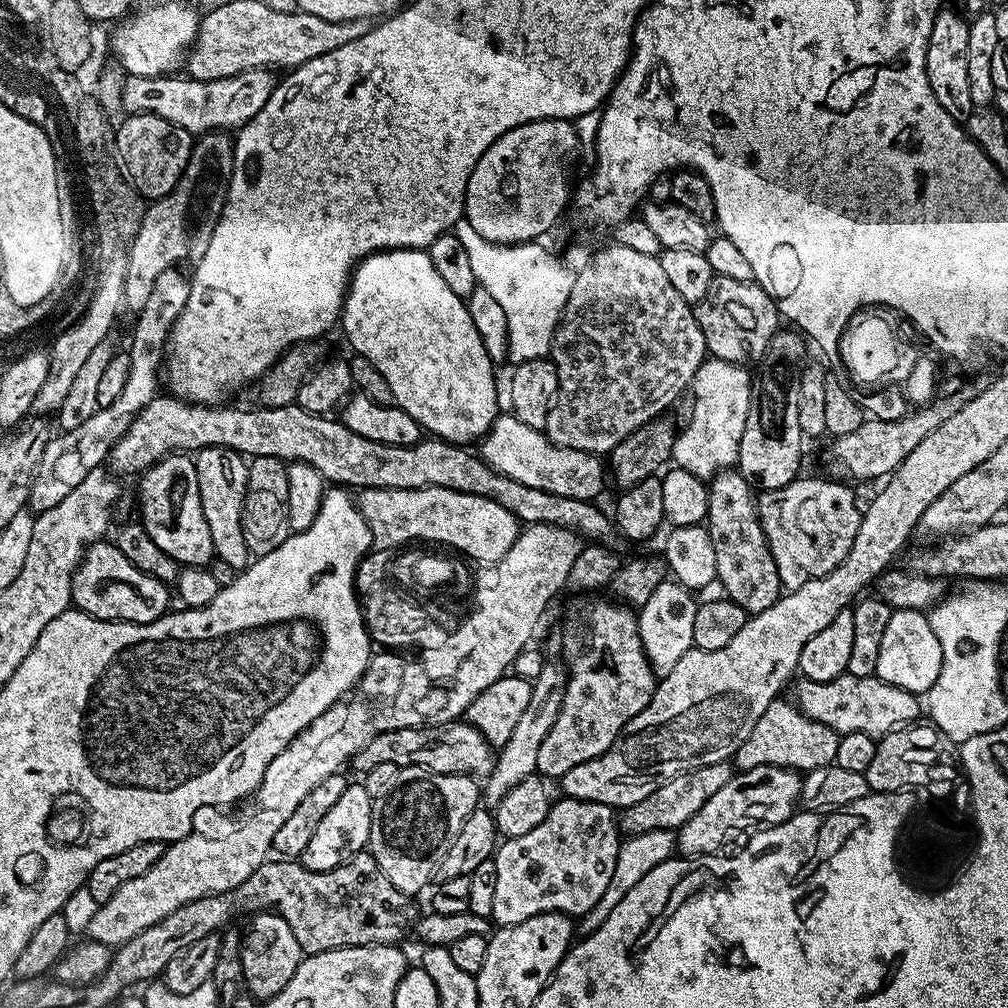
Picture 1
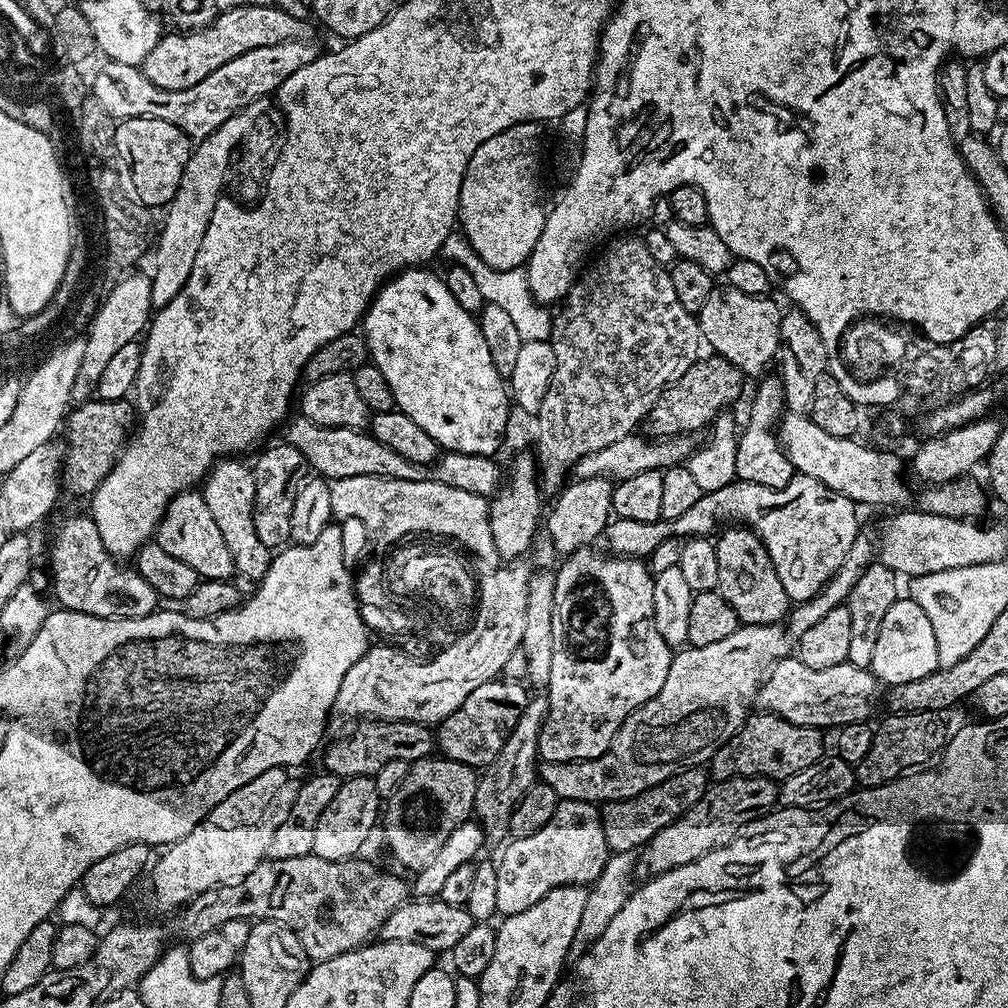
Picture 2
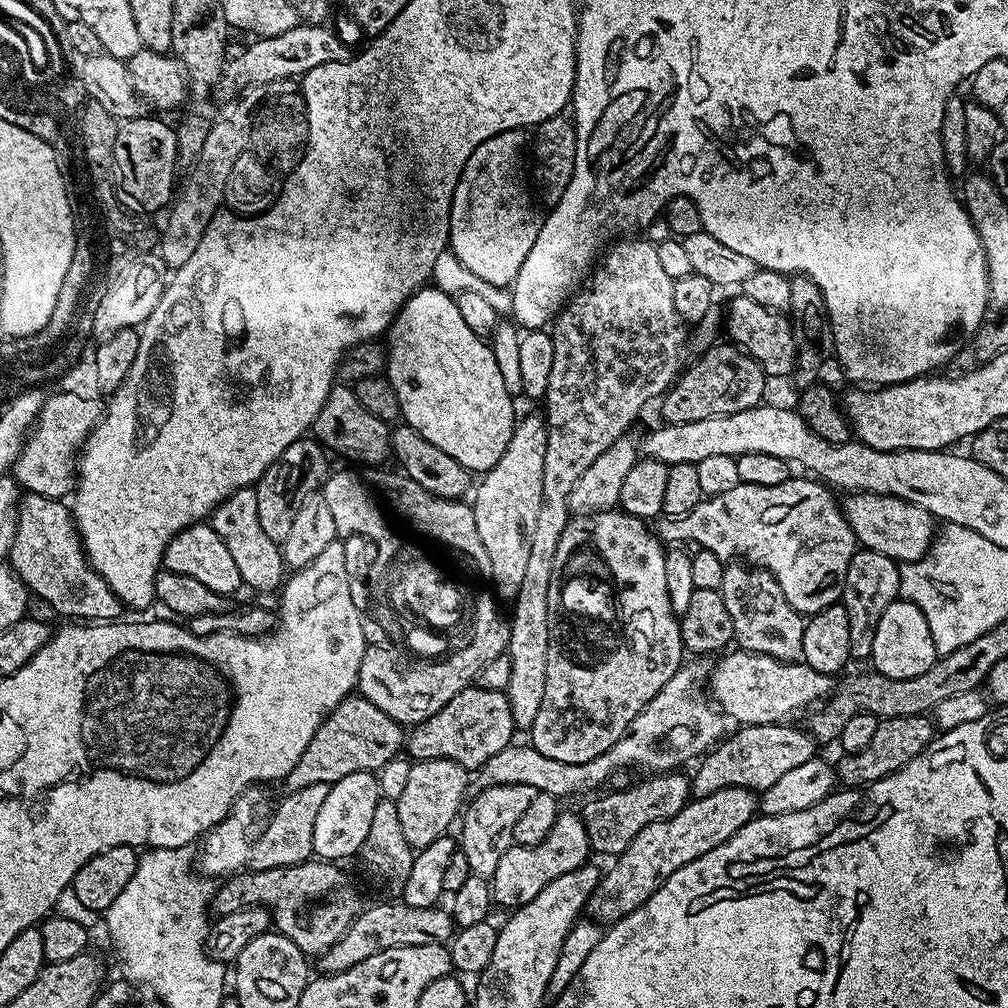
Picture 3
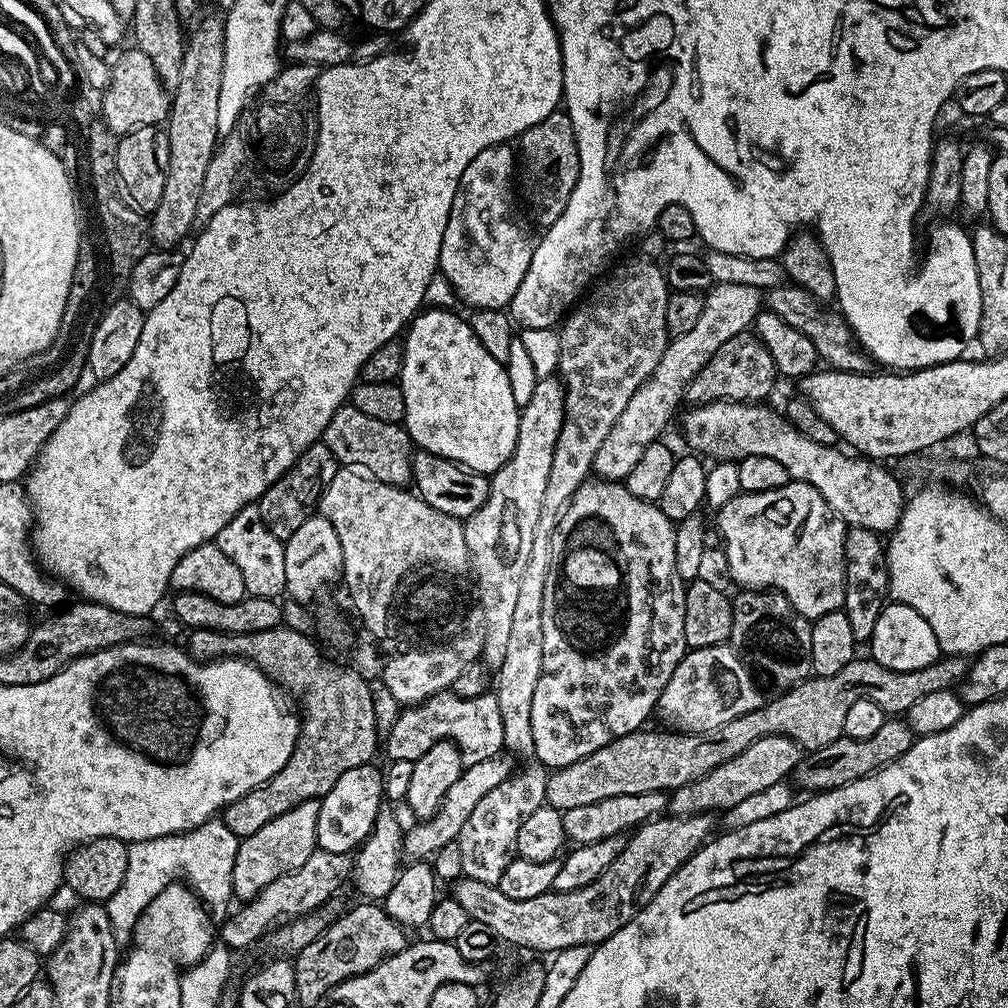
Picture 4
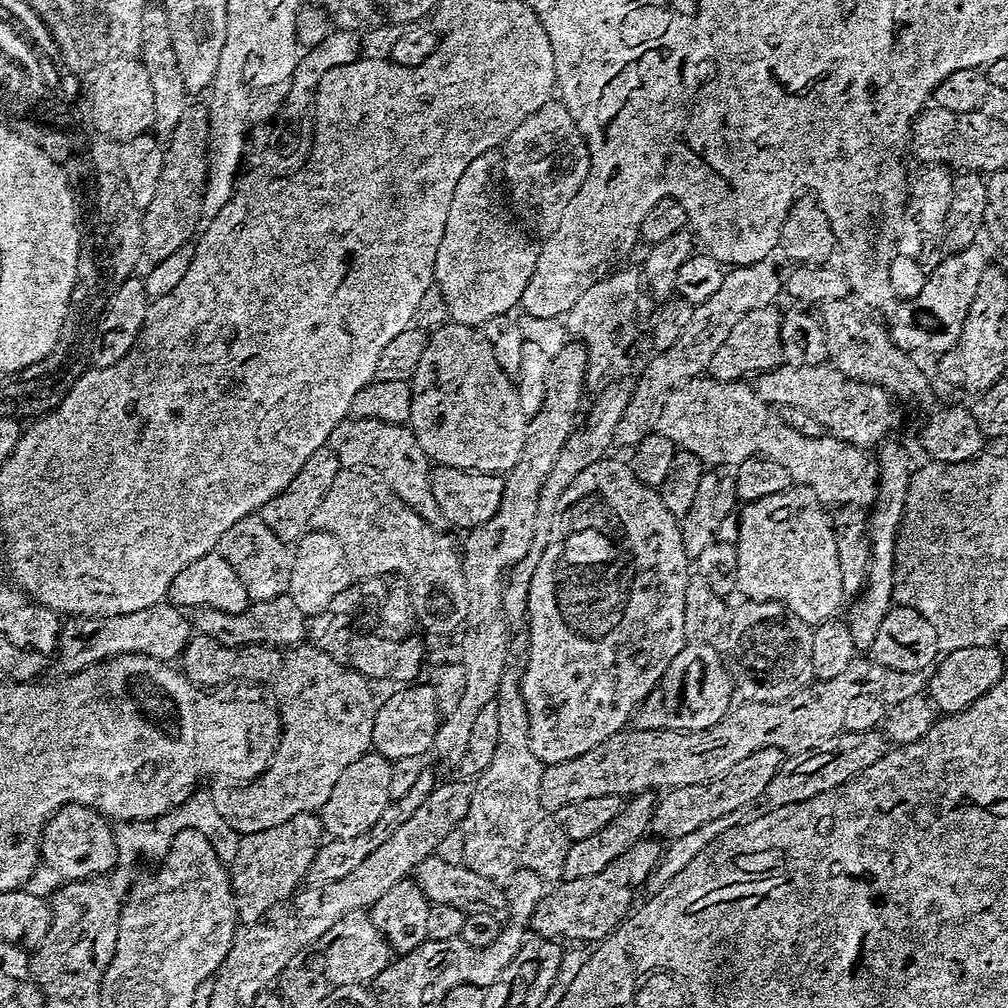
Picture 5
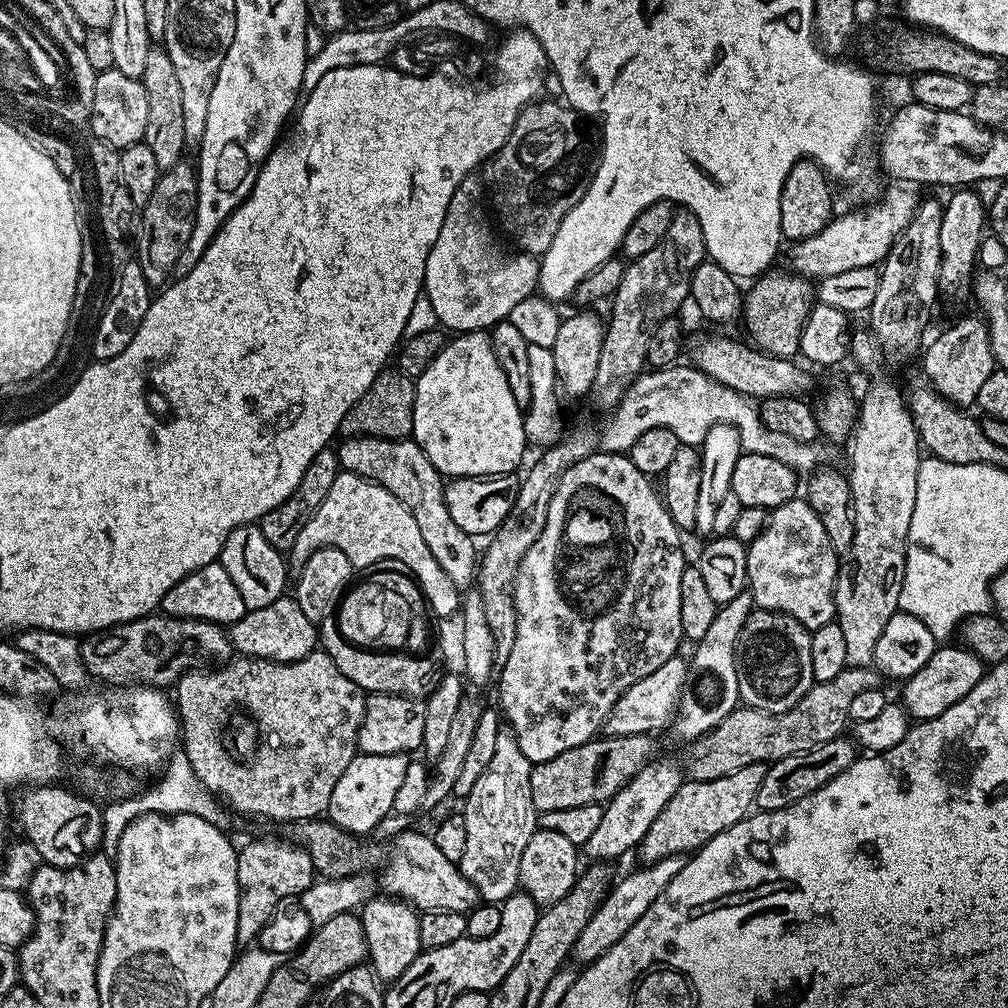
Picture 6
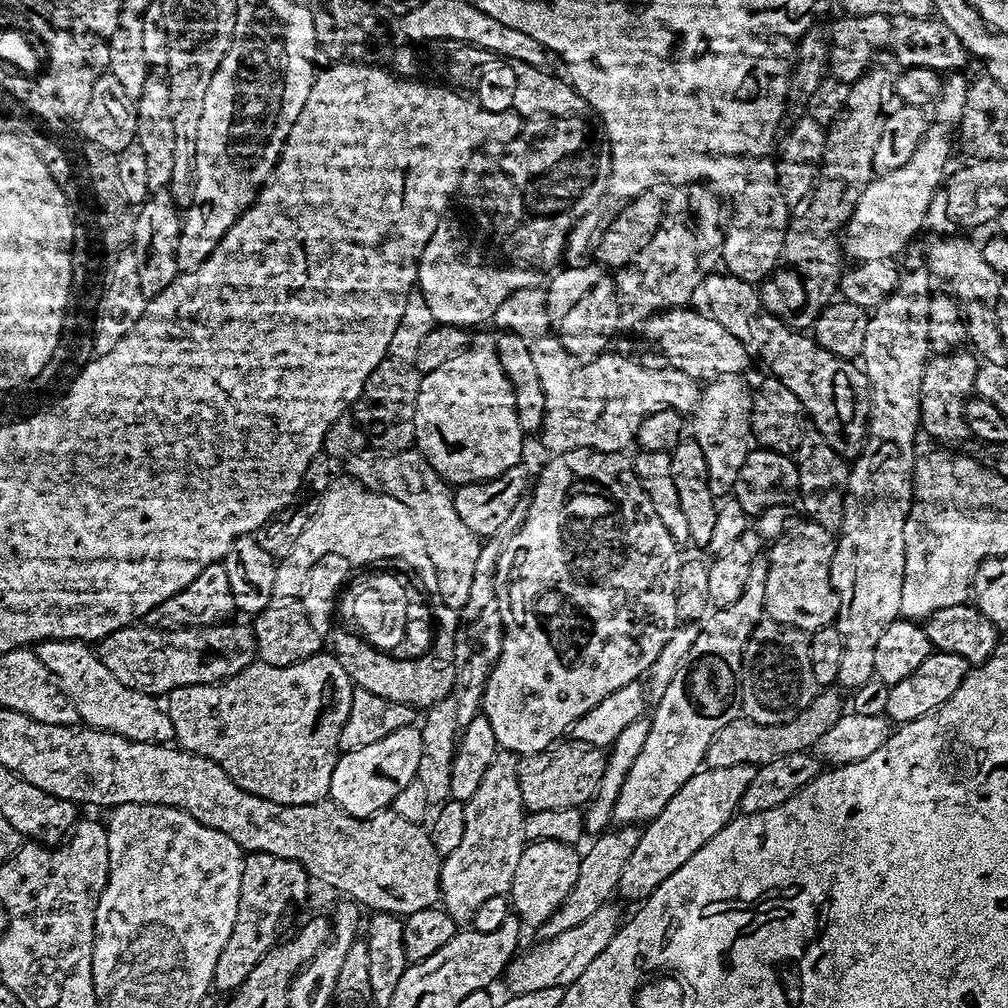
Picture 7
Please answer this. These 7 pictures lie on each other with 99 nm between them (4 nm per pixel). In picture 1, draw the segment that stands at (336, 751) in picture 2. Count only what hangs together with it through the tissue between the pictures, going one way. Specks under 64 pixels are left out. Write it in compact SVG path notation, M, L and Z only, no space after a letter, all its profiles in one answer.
M467 722L437 724L422 728L403 728L378 734L358 754L353 756L350 764L360 774L374 770L382 762L394 762L402 770L410 768L428 768L438 774L458 774L473 778L487 778L496 765L496 752L491 744L482 738L474 725Z

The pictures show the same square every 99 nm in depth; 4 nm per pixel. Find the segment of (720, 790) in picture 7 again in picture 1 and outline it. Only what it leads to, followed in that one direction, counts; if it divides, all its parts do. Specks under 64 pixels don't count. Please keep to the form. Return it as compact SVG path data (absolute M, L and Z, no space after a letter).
M778 698L766 706L766 714L754 722L754 730L750 730L750 738L738 746L734 764L739 771L749 772L754 766L782 766L806 774L818 766L836 763L838 742L841 733L830 730L830 726L822 726L822 722L814 722L805 712L801 712L795 703Z

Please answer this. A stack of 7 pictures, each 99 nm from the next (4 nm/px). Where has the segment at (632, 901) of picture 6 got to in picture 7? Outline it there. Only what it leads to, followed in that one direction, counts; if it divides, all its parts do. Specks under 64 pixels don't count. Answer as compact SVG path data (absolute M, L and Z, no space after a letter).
M615 903L604 904L582 926L574 926L574 930L566 930L562 934L555 936L552 940L540 942L537 948L532 948L529 952L521 951L512 957L508 963L502 977L505 993L508 996L518 994L530 994L530 990L546 990L547 988L567 988L578 978L582 978L582 970L610 946L614 934L620 929L622 915L615 908Z

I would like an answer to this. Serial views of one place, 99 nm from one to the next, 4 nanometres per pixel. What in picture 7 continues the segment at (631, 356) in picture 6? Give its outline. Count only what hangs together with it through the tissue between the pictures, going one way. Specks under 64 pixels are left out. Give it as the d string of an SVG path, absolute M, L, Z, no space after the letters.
M707 183L677 184L669 196L663 197L664 213L658 230L642 246L634 266L625 266L615 273L616 295L621 309L632 316L647 318L669 308L682 308L688 299L697 295L702 272L700 263L704 256L719 249L722 244L722 220L717 193Z

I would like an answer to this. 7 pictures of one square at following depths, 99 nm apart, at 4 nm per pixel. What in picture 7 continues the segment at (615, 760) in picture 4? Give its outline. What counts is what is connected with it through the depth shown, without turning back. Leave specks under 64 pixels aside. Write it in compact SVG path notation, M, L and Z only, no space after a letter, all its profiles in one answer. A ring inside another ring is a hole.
M828 686L817 691L812 698L812 704L806 710L799 712L790 722L781 724L759 724L747 718L732 720L710 742L704 755L704 764L709 768L722 766L742 766L750 764L759 766L775 760L783 760L786 754L805 751L819 736L824 734L838 718L845 715L846 700L835 687ZM579 742L564 743L557 743L544 752L523 757L519 761L518 790L528 812L580 808L599 793L606 759L605 749Z

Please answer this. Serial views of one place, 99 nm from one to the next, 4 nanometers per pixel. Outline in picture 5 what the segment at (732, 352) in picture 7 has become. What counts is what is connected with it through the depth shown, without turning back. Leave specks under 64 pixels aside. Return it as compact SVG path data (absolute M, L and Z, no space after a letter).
M831 363L818 366L790 366L781 364L772 372L762 372L751 381L752 389L762 402L785 408L799 406L822 422L827 435L837 436L865 450L875 449L885 443L900 424L897 401L882 386L866 380L855 380L842 374Z

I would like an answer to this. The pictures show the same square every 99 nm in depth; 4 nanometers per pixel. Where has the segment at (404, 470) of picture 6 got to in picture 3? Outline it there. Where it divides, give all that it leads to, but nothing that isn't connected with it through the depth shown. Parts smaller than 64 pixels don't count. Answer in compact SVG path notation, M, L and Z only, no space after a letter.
M333 386L330 394L326 398L326 402L322 406L322 410L318 410L318 418L314 418L310 429L311 435L324 445L329 453L337 452L340 456L349 456L352 460L361 460L364 466L380 466L384 459L389 459L390 449L392 446L392 437L390 428L387 423L378 418L374 418L374 414L370 414L370 410L366 410L362 406L362 402L358 402L355 391L348 386Z

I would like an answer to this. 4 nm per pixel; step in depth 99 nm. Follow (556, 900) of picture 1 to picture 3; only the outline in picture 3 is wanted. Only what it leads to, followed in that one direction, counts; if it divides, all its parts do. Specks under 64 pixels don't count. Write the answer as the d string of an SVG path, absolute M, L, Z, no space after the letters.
M568 810L561 811L560 816L554 822L554 830L542 838L534 846L522 846L513 843L510 850L498 862L491 876L491 883L494 885L494 900L507 910L515 910L529 904L534 898L538 898L538 893L550 886L554 878L559 878L561 874L570 874L570 870L578 870L578 866L589 863L590 849L586 838L586 826L583 815L576 816Z

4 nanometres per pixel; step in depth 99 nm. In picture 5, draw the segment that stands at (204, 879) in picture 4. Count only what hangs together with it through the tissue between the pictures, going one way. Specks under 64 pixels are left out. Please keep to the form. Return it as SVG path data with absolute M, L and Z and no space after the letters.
M197 790L192 793L192 797L187 802L181 804L179 808L167 812L165 816L160 816L151 822L124 822L119 825L116 832L119 871L130 871L132 863L139 856L164 857L170 850L176 834L186 831L188 828L196 828L197 831L204 832L212 841L214 850L220 855L221 860L230 862L234 858L234 854L240 845L240 836L234 829L228 828L226 822L222 822L222 818L218 818L218 809L215 808L211 795L207 791Z

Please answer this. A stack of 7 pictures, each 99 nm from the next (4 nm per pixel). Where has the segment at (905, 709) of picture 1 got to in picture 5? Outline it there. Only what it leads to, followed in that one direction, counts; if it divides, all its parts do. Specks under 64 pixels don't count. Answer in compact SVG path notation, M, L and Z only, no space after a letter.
M685 643L684 649L666 666L666 674L656 683L656 688L650 690L648 697L641 702L634 713L635 727L642 730L674 730L675 732L701 732L718 722L733 707L734 685L732 673L728 670L725 657L716 644L689 644Z

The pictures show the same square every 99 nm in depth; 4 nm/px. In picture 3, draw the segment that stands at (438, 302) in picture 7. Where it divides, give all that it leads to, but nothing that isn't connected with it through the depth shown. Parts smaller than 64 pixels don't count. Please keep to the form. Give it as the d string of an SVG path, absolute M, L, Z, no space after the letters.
M519 128L506 130L502 134L494 134L494 138L486 138L470 158L466 158L466 166L458 178L458 186L454 186L454 198L450 206L450 226L448 227L448 248L458 260L478 278L490 282L490 286L508 288L518 278L518 270L522 270L522 262L526 262L526 254L534 242L538 242L538 230L542 223L541 213L536 213L532 200L528 197L528 188L520 177L520 159L526 156L526 136Z

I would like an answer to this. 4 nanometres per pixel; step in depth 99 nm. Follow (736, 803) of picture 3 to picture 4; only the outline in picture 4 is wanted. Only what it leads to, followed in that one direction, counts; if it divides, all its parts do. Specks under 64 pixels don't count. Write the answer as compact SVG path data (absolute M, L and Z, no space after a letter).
M664 814L648 821L647 824L640 825L628 836L628 844L622 850L622 854L618 854L618 858L614 858L614 862L610 862L610 866L606 866L606 870L602 870L602 874L598 874L598 878L594 878L594 882L590 882L590 886L582 886L578 890L543 892L538 894L538 898L519 900L502 894L502 890L497 885L461 878L451 885L451 895L466 910L469 920L486 922L486 926L491 926L494 934L499 936L505 945L517 944L520 948L533 948L536 952L548 952L547 954L561 952L570 946L582 946L583 944L595 946L606 938L618 934L618 930L622 930L622 926L626 926L626 922L630 922L636 917L641 905L651 900L654 894L658 894L658 890L662 890L664 883L696 851L704 847L706 841L713 835L712 819L713 817L708 814L702 816Z

